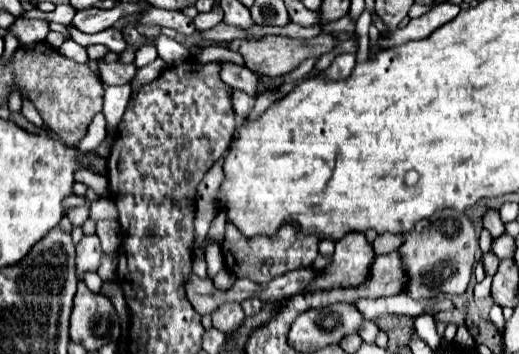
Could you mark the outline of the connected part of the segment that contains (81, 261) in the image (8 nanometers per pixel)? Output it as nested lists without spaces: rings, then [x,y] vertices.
[[[97,234],[95,236],[83,236],[83,240],[77,244],[77,256],[75,256],[75,270],[77,278],[83,280],[85,272],[95,272],[101,262],[101,244]]]

